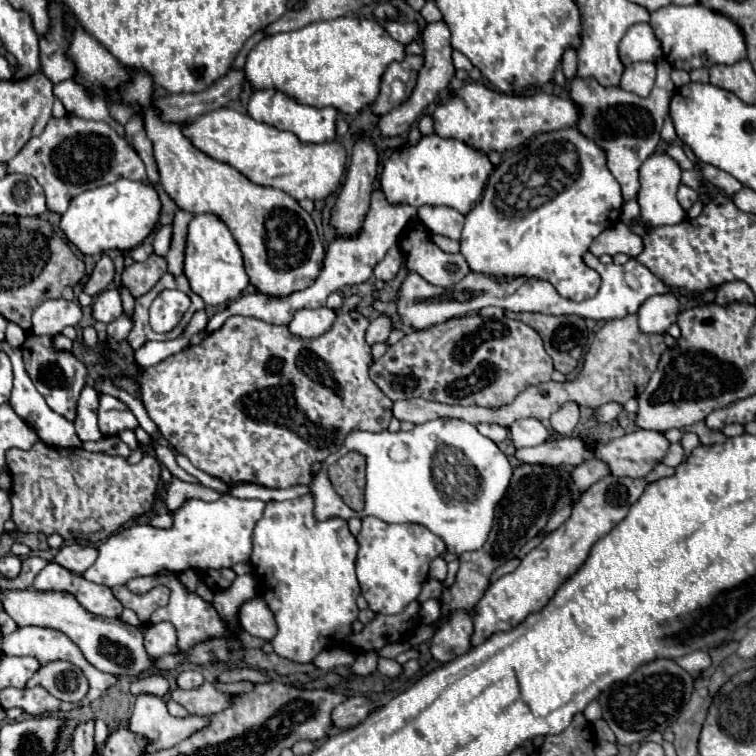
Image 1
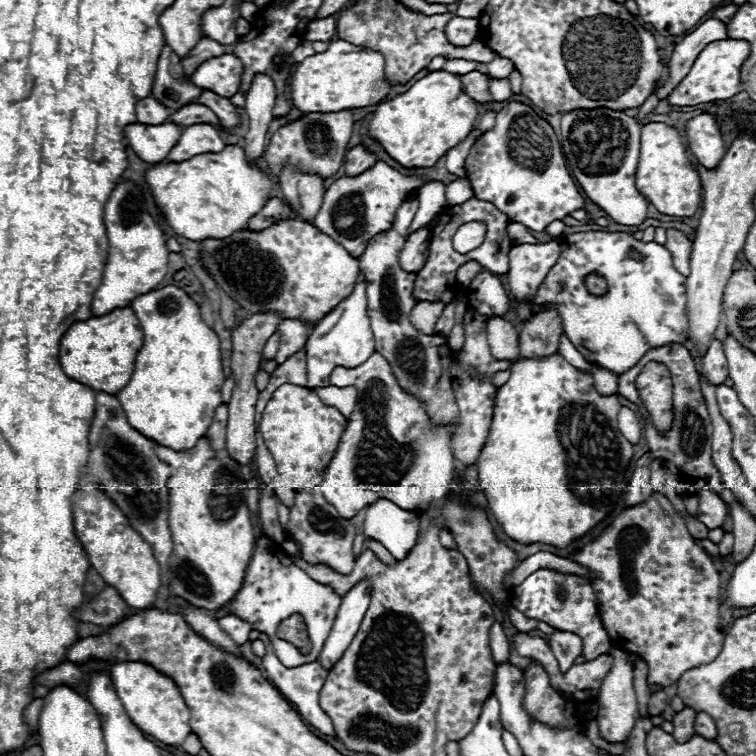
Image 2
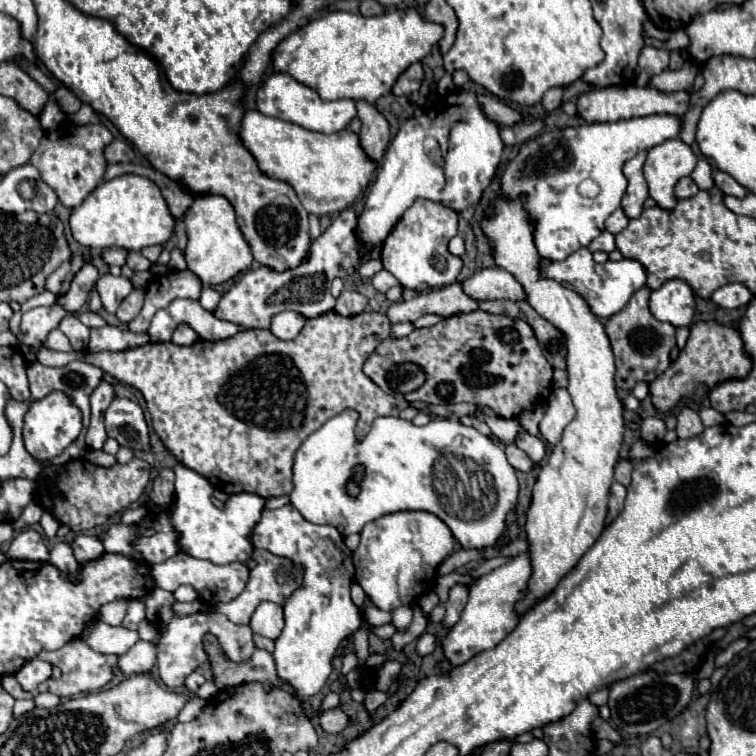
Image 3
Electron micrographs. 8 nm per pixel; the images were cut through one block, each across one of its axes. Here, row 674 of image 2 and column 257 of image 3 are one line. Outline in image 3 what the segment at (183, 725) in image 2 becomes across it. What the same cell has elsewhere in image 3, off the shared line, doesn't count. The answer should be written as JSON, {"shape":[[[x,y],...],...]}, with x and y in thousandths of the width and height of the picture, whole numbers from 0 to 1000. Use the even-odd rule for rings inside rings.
{"shape":[[[328,146],[320,153],[317,185],[336,206],[344,228],[354,235],[381,241],[399,272],[418,286],[444,283],[466,272],[497,230],[497,214],[481,204],[474,180],[460,169],[431,180],[386,161],[349,153],[341,146]]]}

